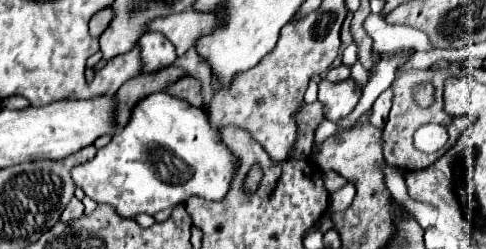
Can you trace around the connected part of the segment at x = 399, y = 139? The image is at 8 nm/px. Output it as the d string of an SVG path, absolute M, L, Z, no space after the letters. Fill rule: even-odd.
M449 67L449 69L443 69L443 71L437 71L437 69L423 69L423 71L407 71L403 75L399 75L399 79L393 81L393 107L391 107L391 113L389 113L389 119L387 119L387 125L383 129L383 155L385 155L385 161L393 167L403 167L407 171L417 171L417 169L425 169L429 167L431 163L435 163L443 153L421 153L419 149L415 149L413 145L413 133L421 127L421 125L427 125L427 123L441 123L445 127L449 127L451 131L451 139L453 135L461 135L465 127L465 121L463 119L453 119L449 117L445 111L443 111L443 85L445 85L445 79L449 77L457 77L459 69L457 67ZM423 83L431 83L435 87L435 93L433 93L433 103L429 107L421 107L417 105L415 101L415 87L417 85L423 85Z

